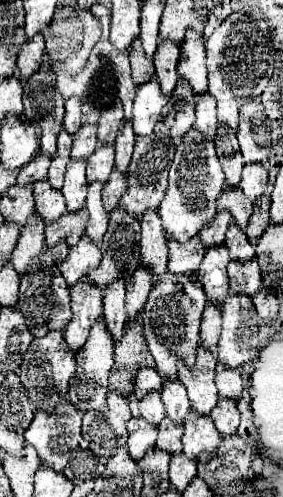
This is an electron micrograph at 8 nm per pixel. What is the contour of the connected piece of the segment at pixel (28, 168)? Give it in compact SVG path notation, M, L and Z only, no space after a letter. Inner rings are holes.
M36 154L18 174L18 184L30 184L36 180L46 180L48 178L48 168L50 168L52 156L46 154Z

